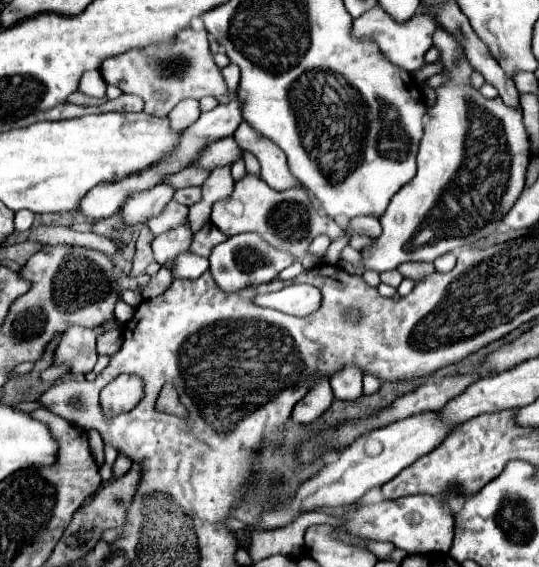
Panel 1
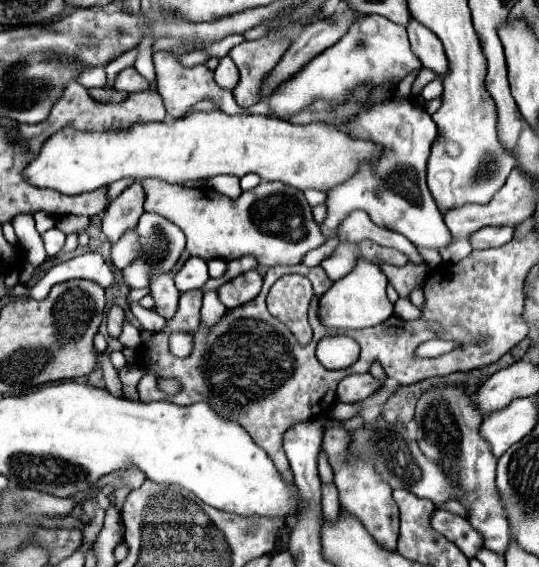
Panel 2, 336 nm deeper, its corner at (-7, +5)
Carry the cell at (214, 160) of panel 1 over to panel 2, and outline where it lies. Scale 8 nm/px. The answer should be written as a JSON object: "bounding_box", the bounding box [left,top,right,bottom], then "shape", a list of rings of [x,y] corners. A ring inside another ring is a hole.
{"bounding_box":[23,111,381,191],"shape":[[[193,111],[181,119],[173,121],[151,121],[151,123],[133,123],[125,129],[109,129],[109,131],[79,131],[73,127],[65,127],[49,137],[39,155],[23,169],[25,181],[43,189],[55,191],[95,191],[107,187],[119,179],[161,179],[167,183],[185,183],[197,179],[211,179],[215,175],[235,175],[243,177],[247,173],[259,175],[263,181],[281,181],[285,185],[297,189],[319,189],[327,191],[333,185],[349,179],[357,171],[357,163],[363,159],[377,159],[381,155],[381,147],[367,141],[355,141],[341,133],[339,129],[323,123],[311,125],[293,125],[275,117],[253,115],[253,113],[237,113],[227,115],[223,111]]]}

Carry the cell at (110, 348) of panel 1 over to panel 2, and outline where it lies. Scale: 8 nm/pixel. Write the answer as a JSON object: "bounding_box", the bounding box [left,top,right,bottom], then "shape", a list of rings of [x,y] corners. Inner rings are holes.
{"bounding_box":[107,305,125,339],"shape":[[[113,305],[113,307],[109,309],[109,315],[107,315],[107,331],[109,331],[109,337],[111,337],[111,339],[117,339],[117,337],[121,335],[123,321],[125,321],[123,309],[117,307],[117,305]]]}

